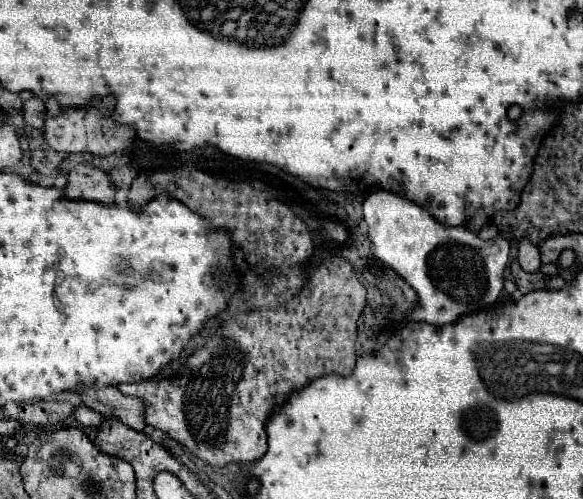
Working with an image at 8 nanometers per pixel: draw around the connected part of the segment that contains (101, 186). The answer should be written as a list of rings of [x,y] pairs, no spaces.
[[[78,164],[68,174],[66,198],[70,200],[96,200],[96,202],[112,202],[116,194],[116,186],[112,184],[110,174],[92,164]]]

